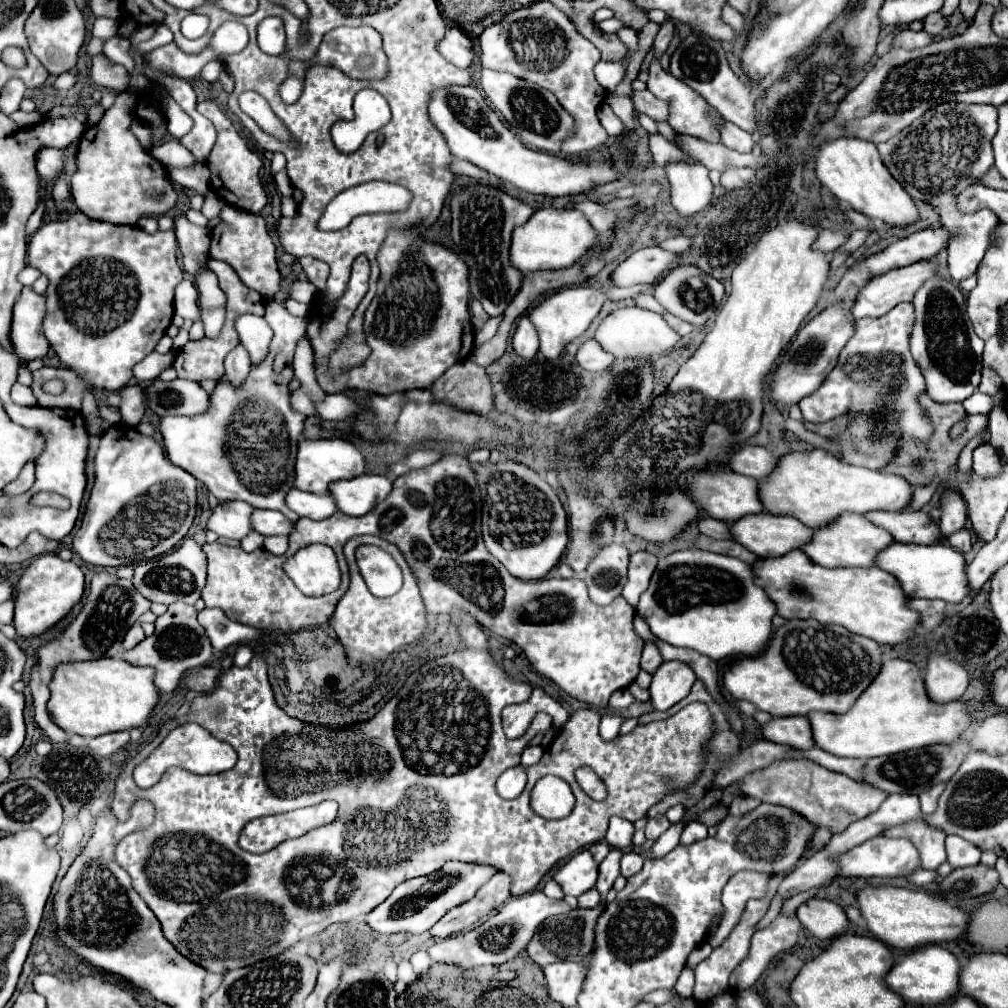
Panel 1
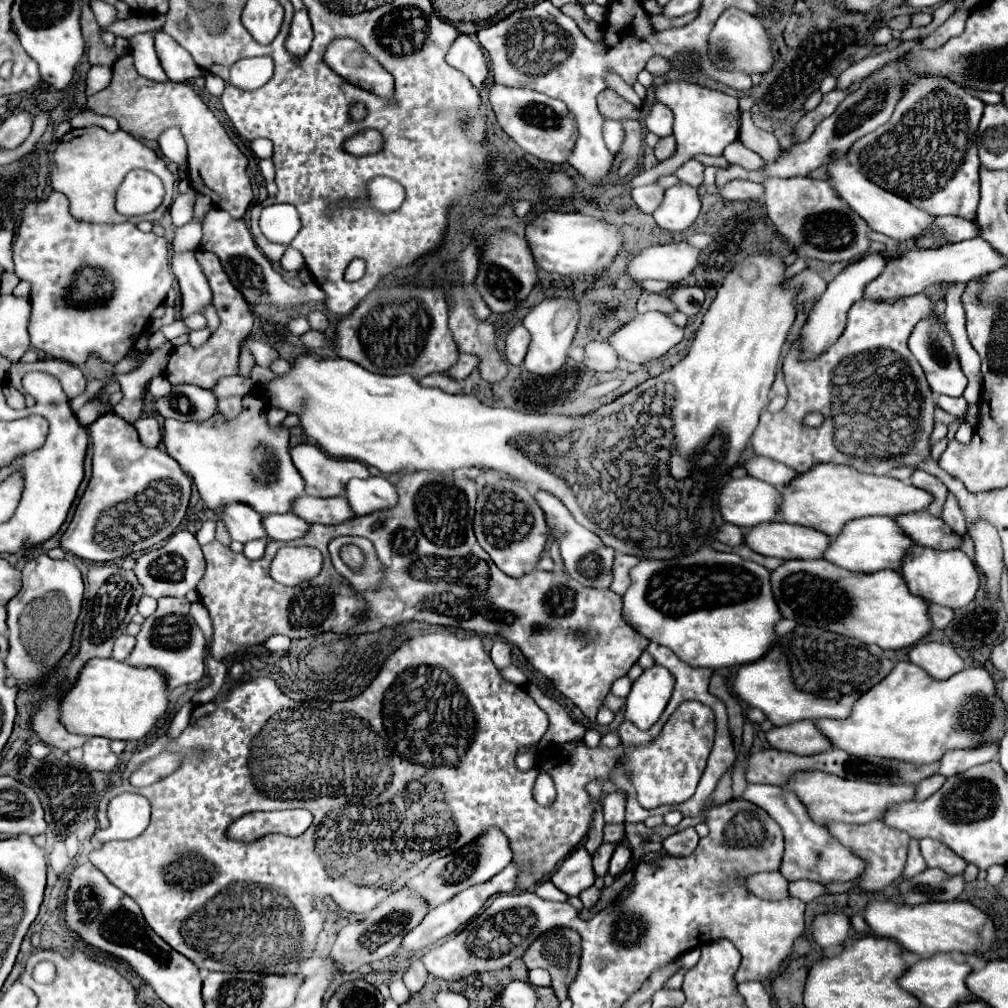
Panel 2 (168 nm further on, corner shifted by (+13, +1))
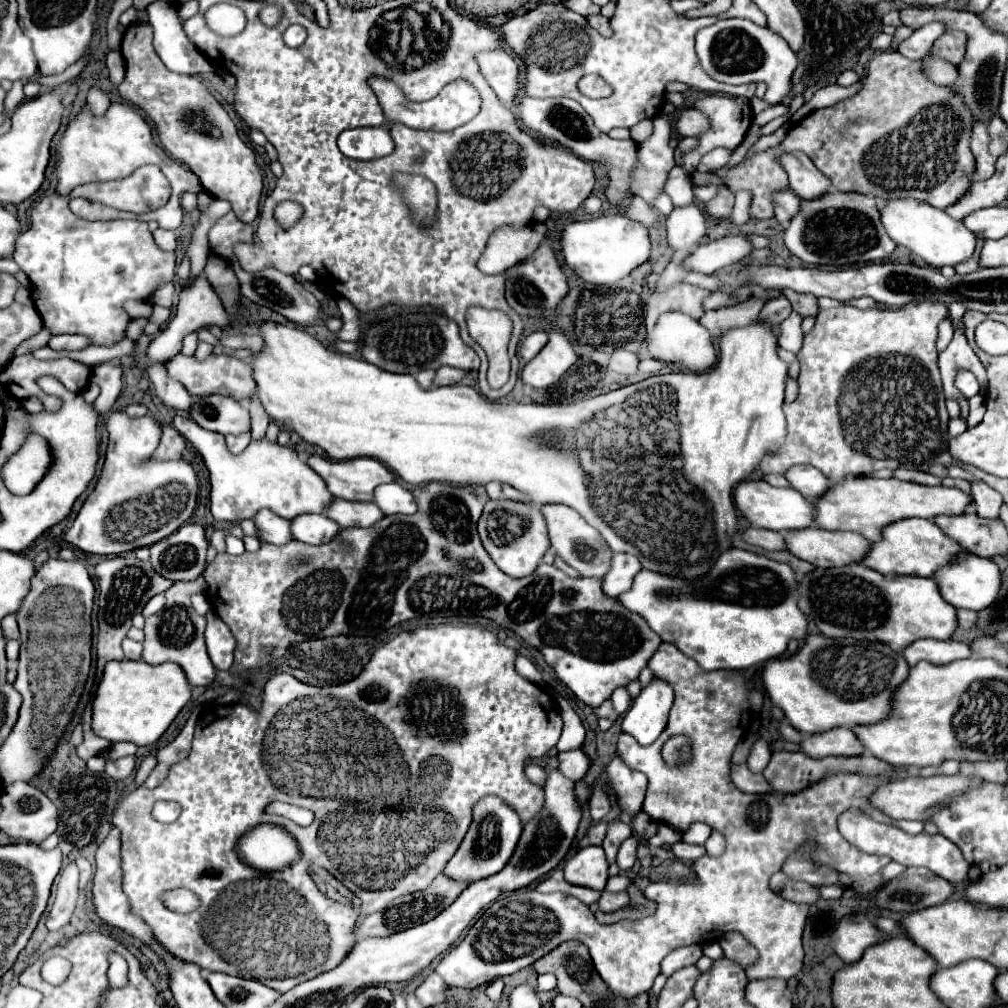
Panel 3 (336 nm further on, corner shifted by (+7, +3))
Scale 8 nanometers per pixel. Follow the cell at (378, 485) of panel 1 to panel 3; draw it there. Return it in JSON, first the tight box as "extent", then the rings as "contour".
{"extent":[373,482,417,516],"contour":[[[389,482],[389,484],[377,486],[373,502],[387,516],[389,514],[415,514],[415,510],[417,510],[411,490],[403,488],[397,482]]]}

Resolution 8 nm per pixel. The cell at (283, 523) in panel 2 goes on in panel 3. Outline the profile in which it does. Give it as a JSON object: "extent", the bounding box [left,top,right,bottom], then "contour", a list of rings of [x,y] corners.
{"extent":[291,514,339,544],"contour":[[[303,514],[291,520],[291,534],[307,544],[323,544],[339,532],[339,524],[323,514]]]}

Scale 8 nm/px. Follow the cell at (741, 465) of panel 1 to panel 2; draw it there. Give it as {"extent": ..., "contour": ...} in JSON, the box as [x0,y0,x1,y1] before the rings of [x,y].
{"extent":[745,456,797,488],"contour":[[[753,456],[747,464],[745,464],[749,476],[755,476],[767,484],[773,484],[777,488],[783,488],[785,484],[789,484],[791,480],[797,478],[797,472],[793,472],[793,468],[769,460],[769,458],[761,458],[761,456]]]}

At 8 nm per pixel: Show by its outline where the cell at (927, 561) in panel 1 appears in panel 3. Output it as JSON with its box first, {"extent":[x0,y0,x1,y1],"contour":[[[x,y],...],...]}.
{"extent":[933,552,1001,610],"contour":[[[965,552],[965,554],[953,556],[947,566],[941,566],[933,574],[933,580],[937,582],[939,592],[951,606],[967,608],[967,610],[983,610],[991,606],[991,602],[995,602],[997,598],[997,592],[1001,586],[1001,572],[993,560]]]}

